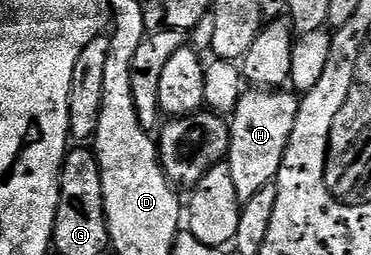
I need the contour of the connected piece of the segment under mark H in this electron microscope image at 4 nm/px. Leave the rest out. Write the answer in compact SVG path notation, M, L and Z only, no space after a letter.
M249 88L239 100L229 122L229 153L227 161L235 180L239 200L246 202L268 182L274 181L283 164L285 149L295 128L299 98L281 88Z

